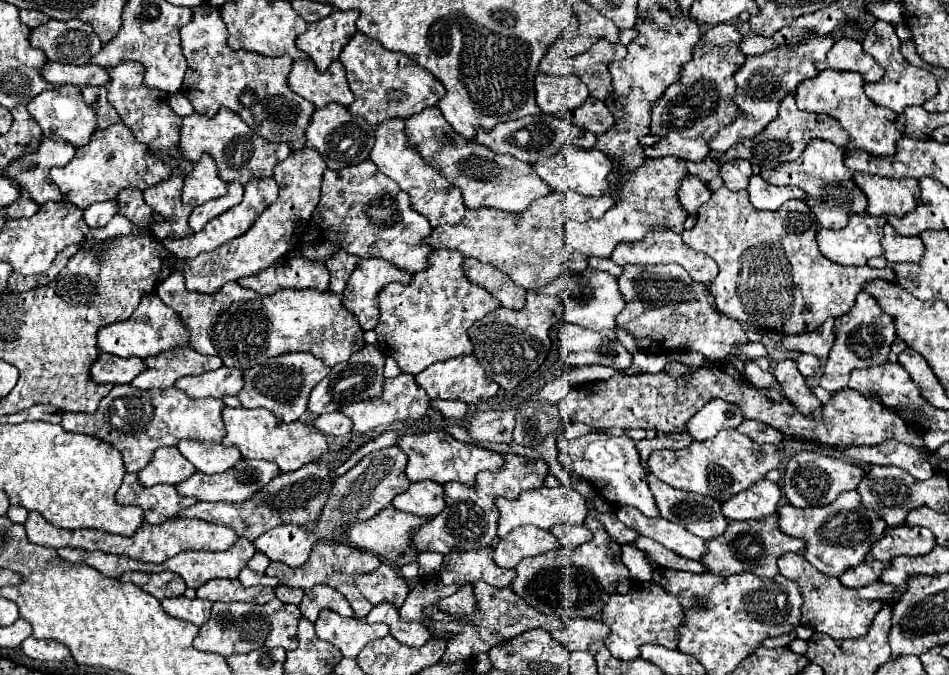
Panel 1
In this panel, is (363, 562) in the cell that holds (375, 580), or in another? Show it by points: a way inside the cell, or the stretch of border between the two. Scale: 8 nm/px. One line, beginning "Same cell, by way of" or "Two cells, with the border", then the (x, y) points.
Two cells, with the border (373, 606), (355, 588), (353, 576), (374, 571), (376, 567), (381, 565), (382, 561)

